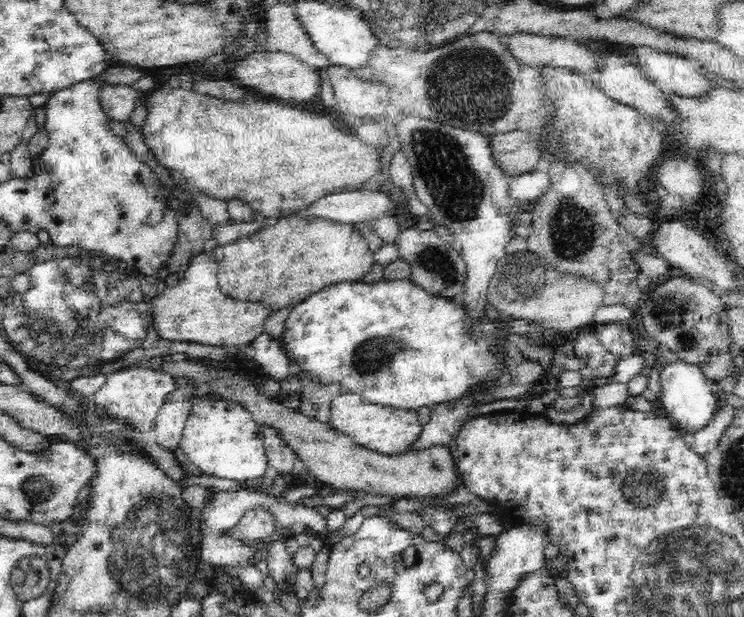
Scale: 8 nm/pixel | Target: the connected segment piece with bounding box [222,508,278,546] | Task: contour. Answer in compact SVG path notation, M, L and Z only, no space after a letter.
M252 508L238 520L234 528L228 530L228 534L222 534L222 536L236 538L248 546L248 544L264 542L272 532L276 532L276 528L278 528L278 522L270 510Z

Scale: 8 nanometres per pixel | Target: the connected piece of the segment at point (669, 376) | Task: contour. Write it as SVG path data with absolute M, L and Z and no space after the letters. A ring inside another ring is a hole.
M676 360L670 364L662 364L660 370L660 386L662 386L662 406L668 412L668 418L674 418L684 430L694 432L698 428L704 428L706 422L710 422L718 410L722 408L722 400L714 398L712 392L708 392L708 378L704 370L696 364Z

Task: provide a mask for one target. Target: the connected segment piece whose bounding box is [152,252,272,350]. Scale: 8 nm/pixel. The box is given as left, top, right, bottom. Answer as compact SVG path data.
M198 254L190 262L186 274L166 288L160 296L154 296L154 322L158 334L166 342L192 342L198 346L224 346L240 350L252 344L264 334L264 322L272 314L262 302L240 302L224 294L218 286L220 264L212 254Z

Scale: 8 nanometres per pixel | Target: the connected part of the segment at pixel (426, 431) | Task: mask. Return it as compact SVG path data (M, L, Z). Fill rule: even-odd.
M460 398L454 400L456 404L436 404L432 420L422 426L422 432L418 436L418 440L410 446L412 452L420 452L420 450L430 450L434 446L440 444L448 444L458 432L460 432L460 420L470 408L466 408L466 404L474 404L476 398Z

